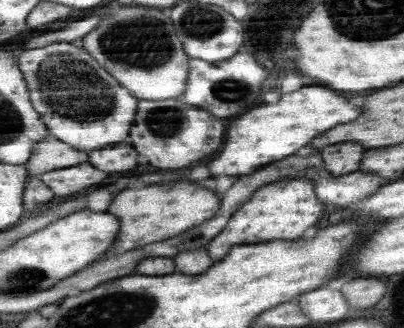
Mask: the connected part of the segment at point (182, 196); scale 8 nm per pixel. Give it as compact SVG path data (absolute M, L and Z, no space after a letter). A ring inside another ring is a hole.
M177 182L177 184L165 184L165 186L145 186L145 188L127 188L121 194L115 196L115 200L109 206L109 214L115 214L119 220L119 240L111 244L109 254L113 252L127 252L141 248L151 242L159 242L165 238L171 238L179 232L185 232L187 228L193 228L197 224L203 224L209 220L219 208L219 198L215 192L189 184L189 182Z

